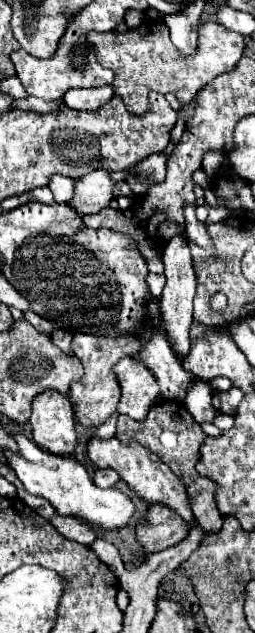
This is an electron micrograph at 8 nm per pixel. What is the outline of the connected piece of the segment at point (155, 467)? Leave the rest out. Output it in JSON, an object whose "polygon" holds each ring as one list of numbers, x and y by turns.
{"polygon":[[111,437,107,441,101,439,91,439,87,445,89,451,89,459,101,467,101,469,115,469,119,473,119,477,129,485,129,489,143,499,145,503,153,505,153,503,161,503,165,507,171,507,177,515,183,517,183,521,195,525,195,517,189,509,189,501,187,501,187,493,185,493,185,485,177,479,177,475,151,451,143,449,139,443,129,443,123,445,117,437]]}

